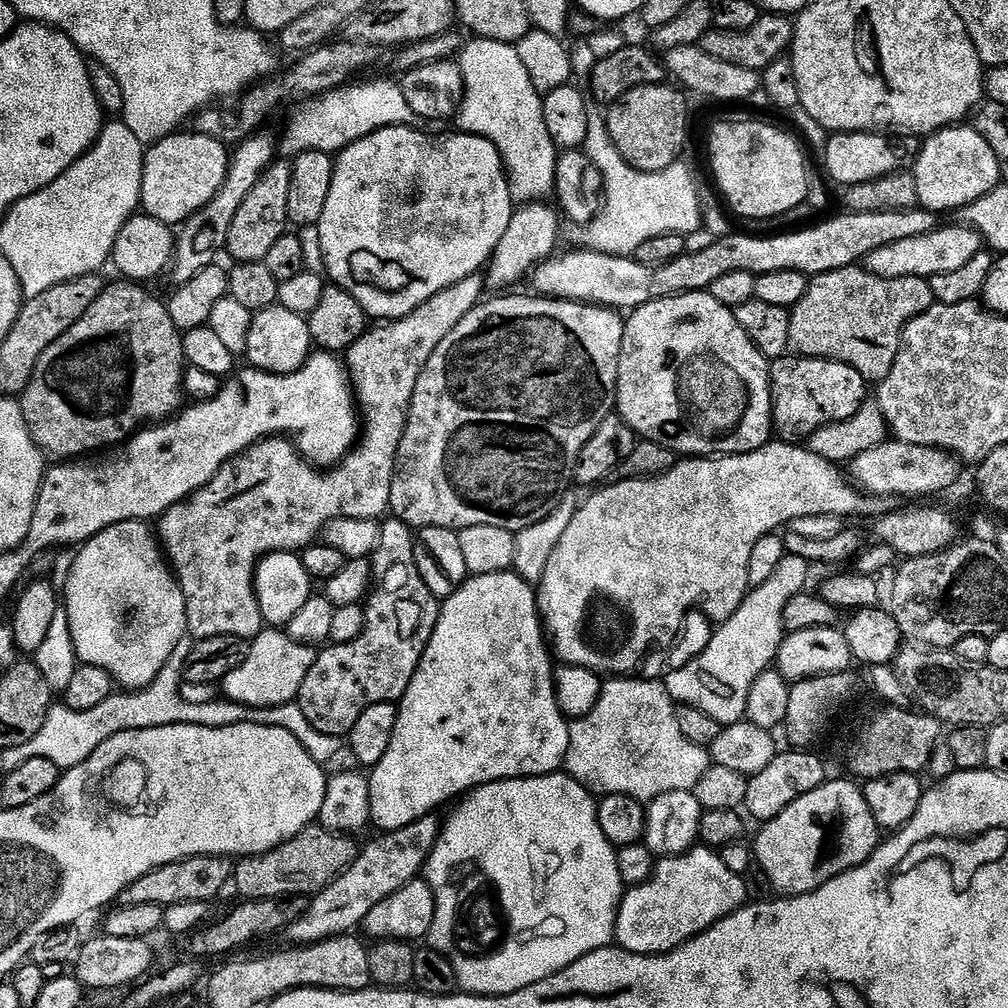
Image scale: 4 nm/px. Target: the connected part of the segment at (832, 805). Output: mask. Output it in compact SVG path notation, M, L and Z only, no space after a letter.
M829 779L818 790L802 794L757 834L755 863L781 897L807 896L835 876L867 865L881 847L882 829L874 822L864 789L855 779L847 779Z

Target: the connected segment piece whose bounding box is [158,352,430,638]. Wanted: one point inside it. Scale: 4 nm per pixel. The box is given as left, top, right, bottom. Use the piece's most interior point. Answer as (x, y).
(269, 498)

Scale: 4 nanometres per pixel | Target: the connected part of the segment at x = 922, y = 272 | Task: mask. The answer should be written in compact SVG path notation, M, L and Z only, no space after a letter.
M967 226L960 228L937 227L935 232L927 232L924 236L906 238L903 242L894 242L894 246L882 246L882 250L874 250L866 257L867 271L889 280L890 278L910 278L911 276L937 276L950 274L950 270L959 270L966 266L974 254L982 251L979 232L973 232Z

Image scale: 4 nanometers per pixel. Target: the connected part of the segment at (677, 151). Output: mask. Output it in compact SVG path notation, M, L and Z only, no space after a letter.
M667 83L643 84L618 98L607 109L606 127L616 153L639 172L661 172L681 159L688 144L685 93Z

